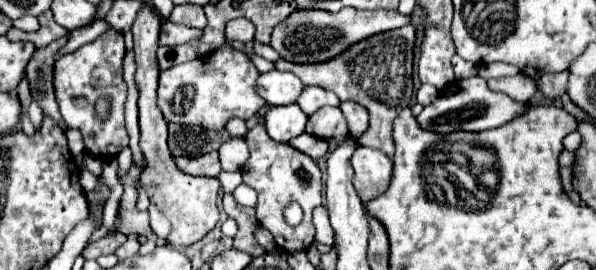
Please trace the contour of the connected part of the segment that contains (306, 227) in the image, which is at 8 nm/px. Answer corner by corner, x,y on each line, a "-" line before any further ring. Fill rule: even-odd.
255,125
247,137
245,137
251,157
243,167
243,183
247,183
249,187
253,187
259,195
255,211
257,211
257,221
259,225
263,225
265,229
271,231
271,235
275,237
275,243
279,249
285,251
305,251
311,241
315,239
315,227
311,223
311,211
321,205
323,201
323,181
321,181
321,169
317,167
317,163
303,155
301,151
293,149
291,145
283,145
283,143
275,143
269,135
267,129
263,125
-
289,201
297,201
303,207
303,221
297,227
289,227
283,221
283,207

